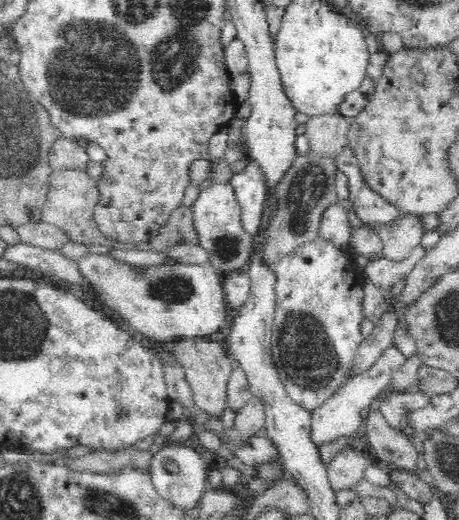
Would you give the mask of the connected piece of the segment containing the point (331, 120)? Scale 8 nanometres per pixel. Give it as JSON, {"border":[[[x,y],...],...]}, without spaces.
{"border":[[[342,113],[320,114],[309,116],[310,119],[304,123],[304,136],[310,145],[309,154],[318,159],[324,158],[324,153],[330,151],[330,147],[344,149],[346,147],[346,131],[348,121]]]}

